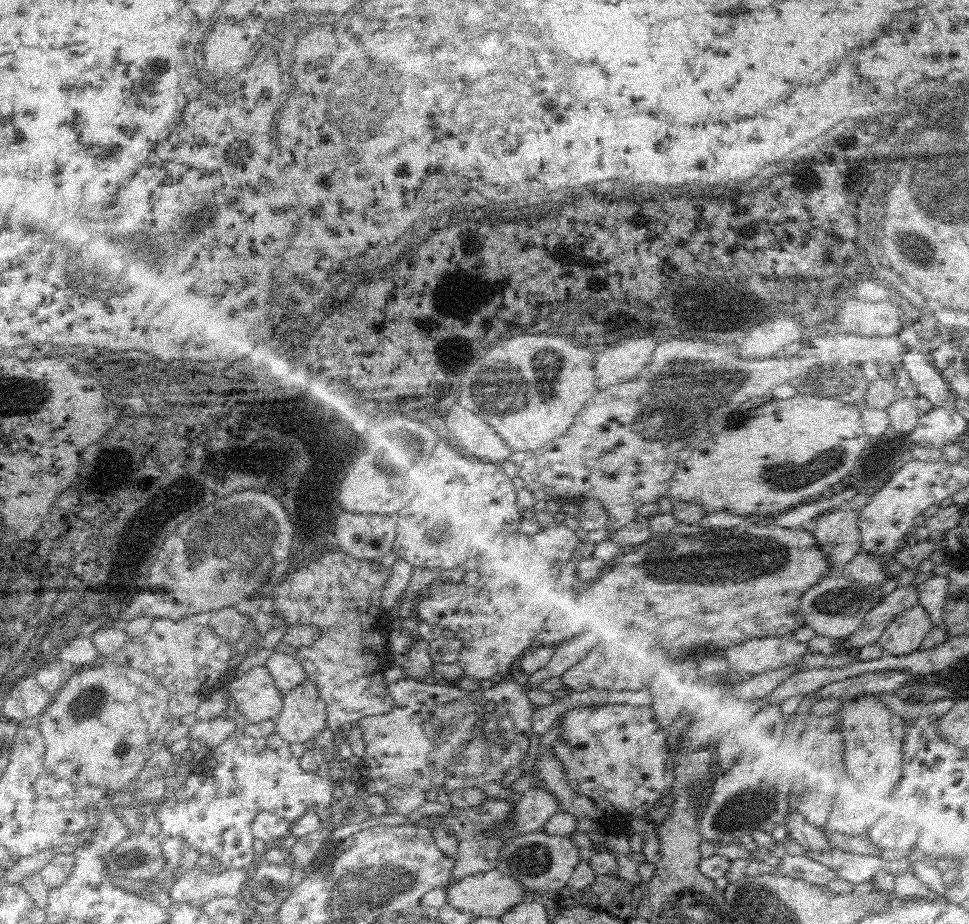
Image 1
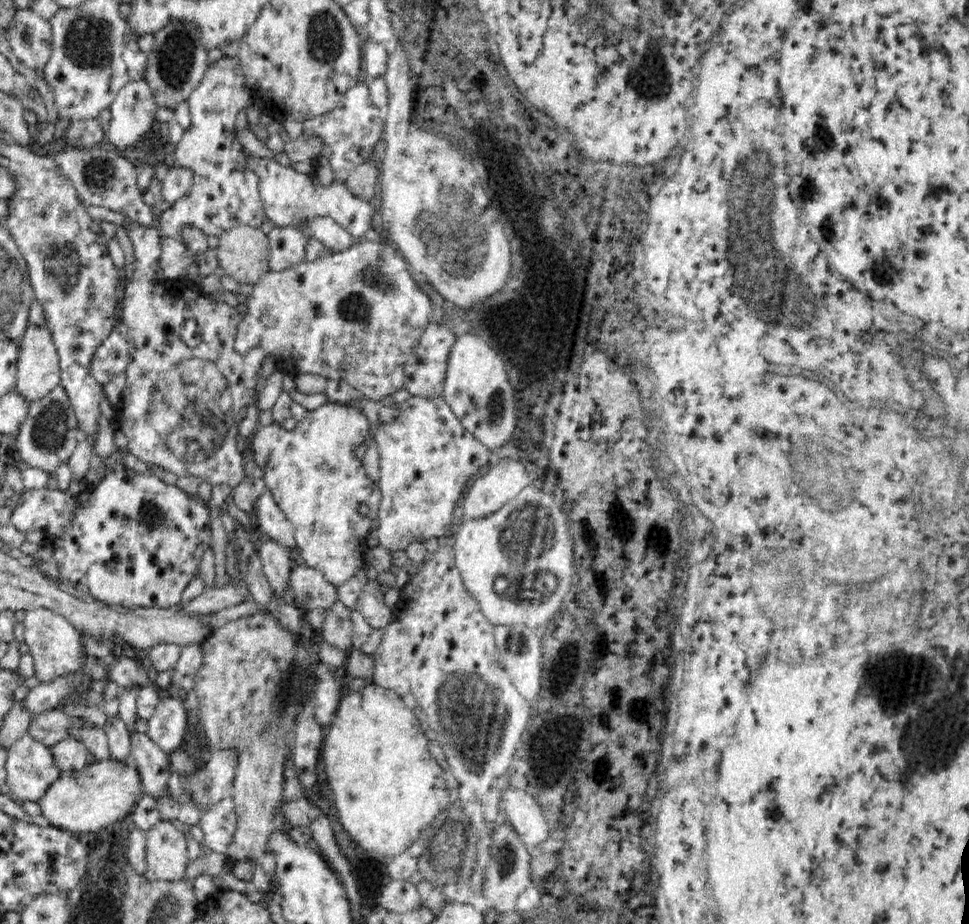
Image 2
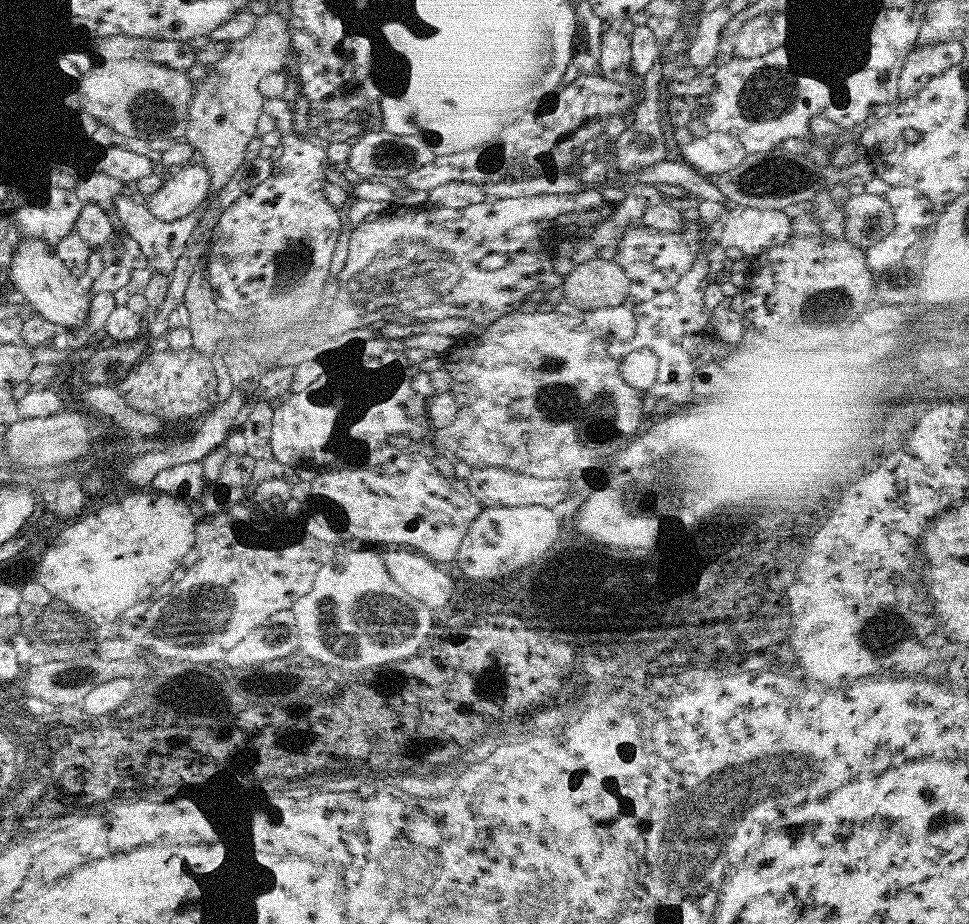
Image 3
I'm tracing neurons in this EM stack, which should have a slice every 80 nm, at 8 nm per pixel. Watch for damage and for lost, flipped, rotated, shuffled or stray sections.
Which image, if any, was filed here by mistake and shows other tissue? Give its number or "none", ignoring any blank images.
none

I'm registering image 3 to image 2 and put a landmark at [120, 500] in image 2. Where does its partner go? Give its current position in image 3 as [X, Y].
[309, 237]

